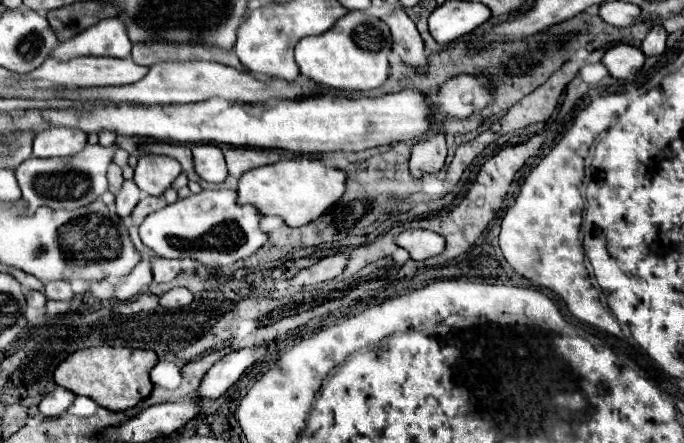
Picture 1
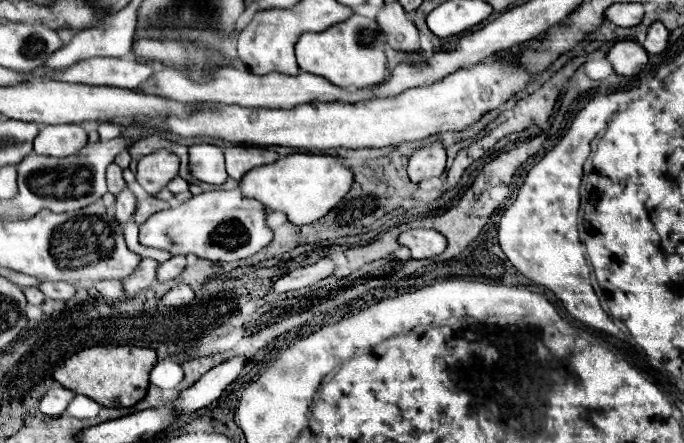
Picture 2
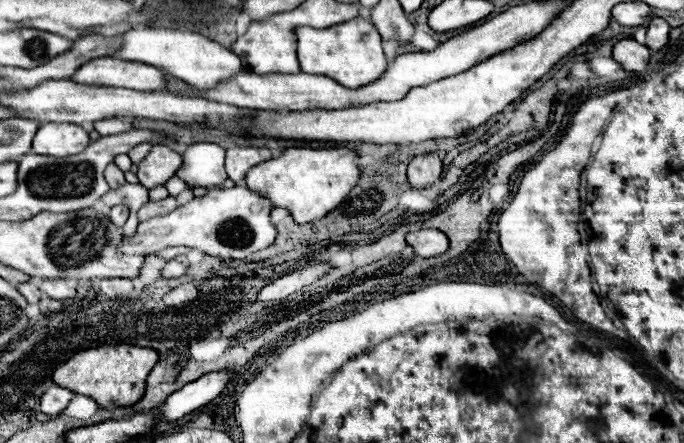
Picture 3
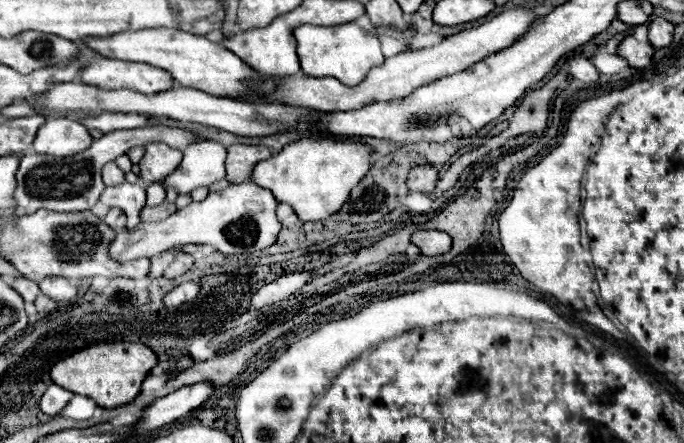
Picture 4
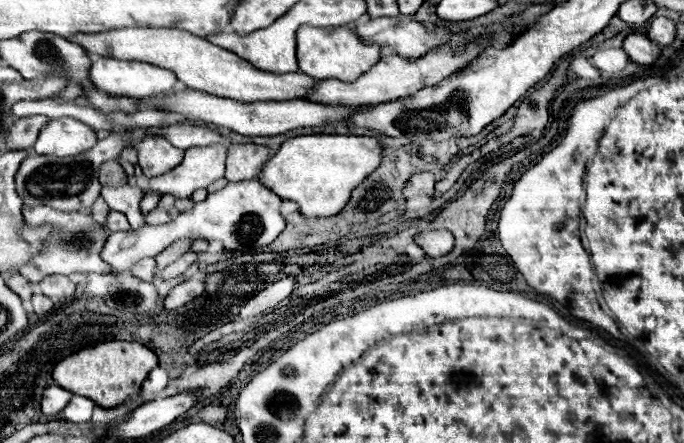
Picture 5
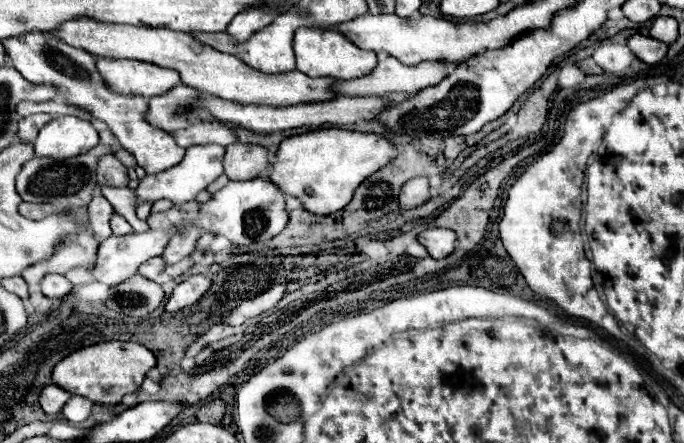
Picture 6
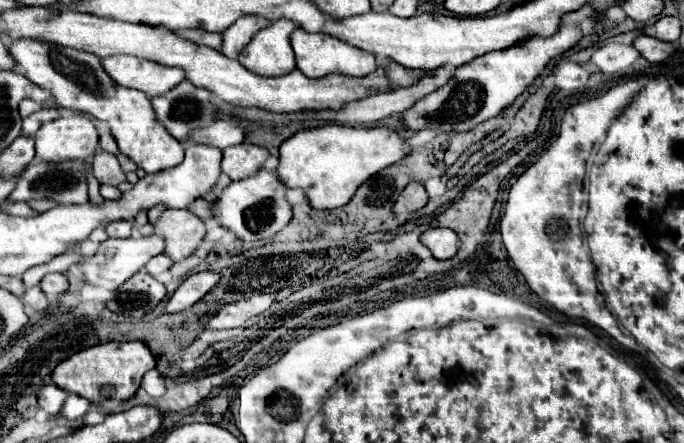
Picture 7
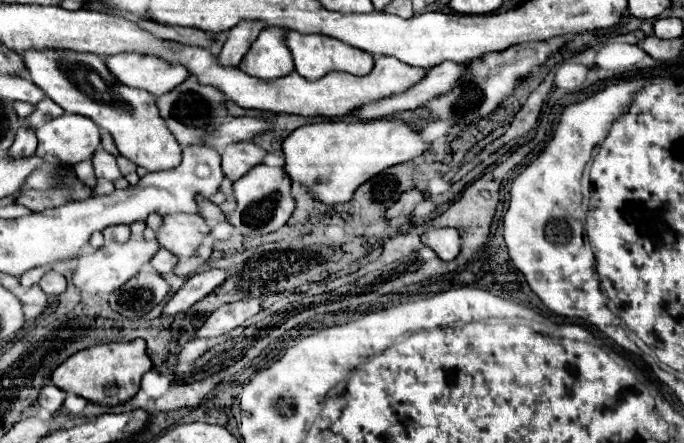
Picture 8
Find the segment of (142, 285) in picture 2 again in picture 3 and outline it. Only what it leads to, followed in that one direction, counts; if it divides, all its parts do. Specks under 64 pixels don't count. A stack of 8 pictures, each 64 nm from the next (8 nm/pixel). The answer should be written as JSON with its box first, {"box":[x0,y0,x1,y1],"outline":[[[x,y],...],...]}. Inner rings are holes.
{"box":[136,256,166,286],"outline":[[[146,256],[144,261],[144,268],[138,272],[136,280],[140,280],[144,286],[148,286],[148,284],[156,282],[156,280],[160,278],[160,270],[162,270],[162,266],[164,266],[165,263],[166,260],[158,256]]]}

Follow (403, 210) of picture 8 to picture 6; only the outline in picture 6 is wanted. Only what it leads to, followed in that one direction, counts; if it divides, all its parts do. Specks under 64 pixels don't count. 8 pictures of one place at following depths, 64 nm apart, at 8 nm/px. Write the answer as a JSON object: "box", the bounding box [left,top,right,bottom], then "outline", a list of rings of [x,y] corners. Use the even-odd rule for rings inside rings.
{"box":[400,176,430,208],"outline":[[[416,176],[410,178],[400,192],[400,206],[402,208],[412,208],[420,206],[426,200],[430,200],[430,178],[428,176]]]}

